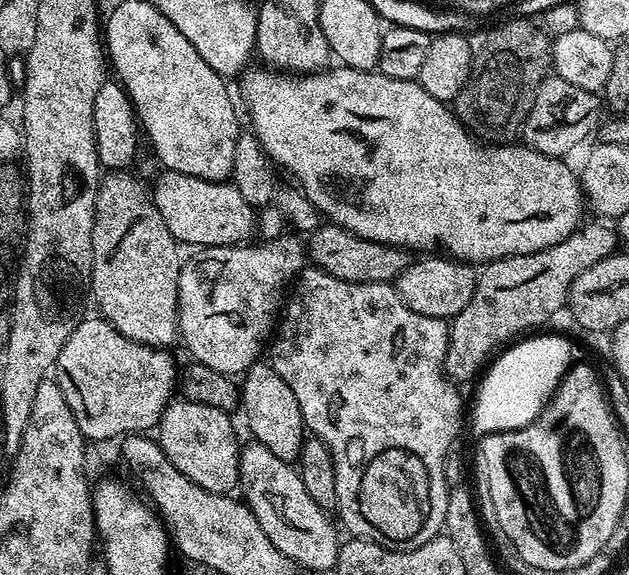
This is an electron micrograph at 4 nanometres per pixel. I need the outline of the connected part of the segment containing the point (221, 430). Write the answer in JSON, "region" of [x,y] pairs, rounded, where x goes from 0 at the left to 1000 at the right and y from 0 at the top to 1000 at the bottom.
{"region":[[[275,696],[269,699],[267,708],[261,711],[261,720],[254,725],[251,743],[251,767],[254,777],[261,781],[261,790],[315,849],[328,849],[342,859],[369,859],[377,850],[382,837],[380,810],[383,770],[375,770],[375,748],[369,743],[366,720],[347,710],[337,710],[329,703],[305,701],[294,696]]]}

